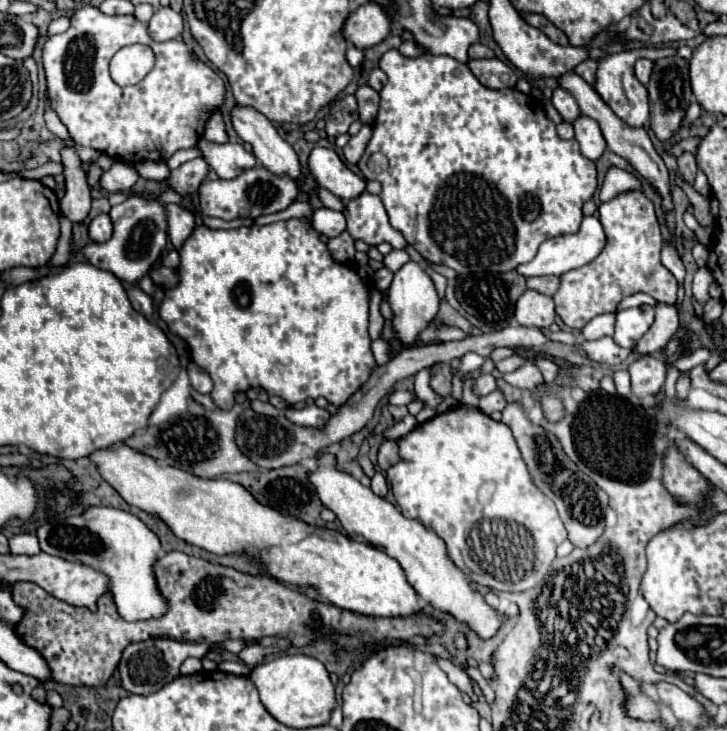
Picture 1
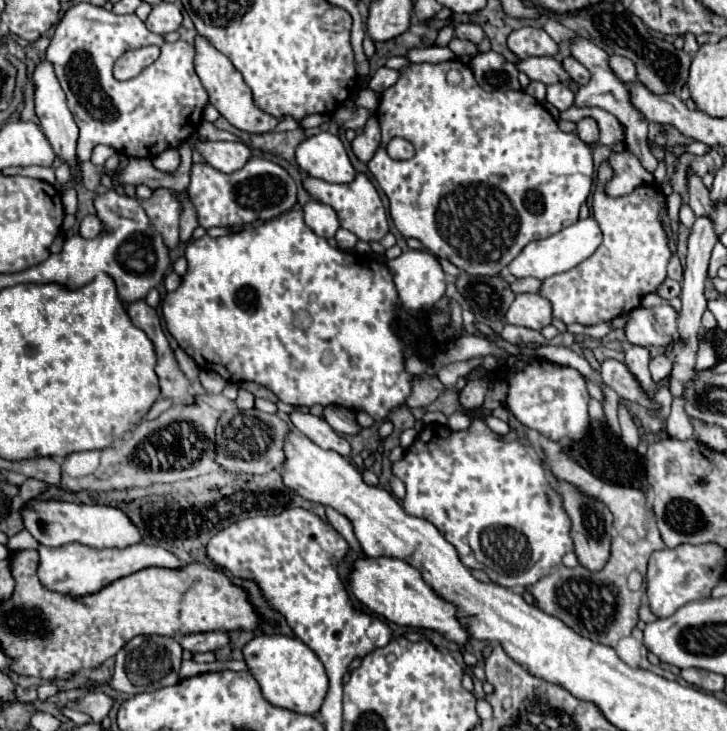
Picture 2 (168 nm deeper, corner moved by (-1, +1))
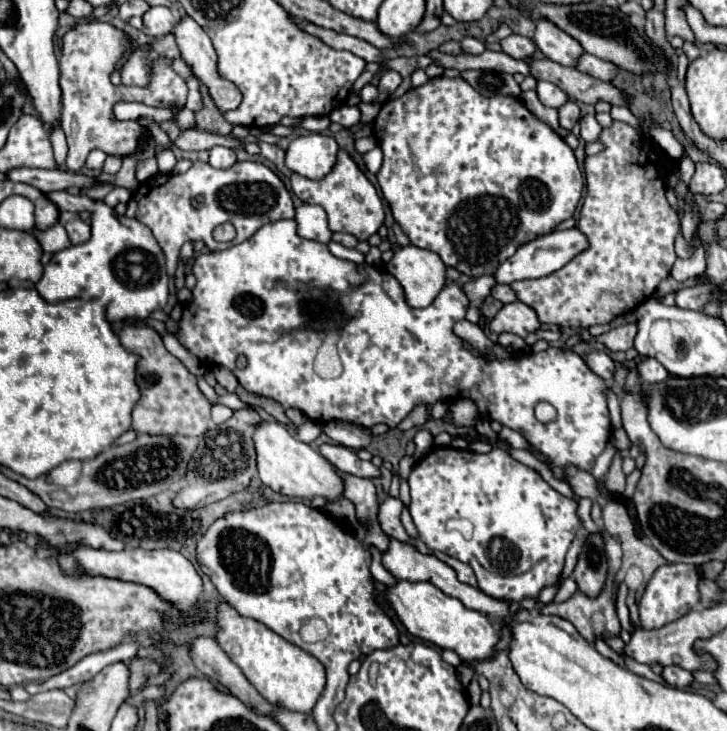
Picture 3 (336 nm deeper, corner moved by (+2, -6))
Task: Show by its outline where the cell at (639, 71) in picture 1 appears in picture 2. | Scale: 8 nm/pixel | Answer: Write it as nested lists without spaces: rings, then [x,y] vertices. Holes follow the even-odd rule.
[[[608,56],[608,62],[610,62],[610,70],[614,70],[614,76],[618,76],[622,82],[636,82],[636,68],[634,64],[628,60],[628,58],[622,58],[622,56]]]

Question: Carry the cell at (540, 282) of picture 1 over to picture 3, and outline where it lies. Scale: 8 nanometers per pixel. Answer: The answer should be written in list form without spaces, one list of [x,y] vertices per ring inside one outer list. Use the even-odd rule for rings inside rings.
[[[495,285],[491,295],[495,299],[499,299],[501,303],[513,303],[513,301],[517,301],[517,295],[515,295],[515,291],[509,285]]]

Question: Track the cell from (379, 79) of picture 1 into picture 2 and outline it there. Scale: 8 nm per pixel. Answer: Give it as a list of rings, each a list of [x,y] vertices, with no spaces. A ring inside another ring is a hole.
[[[382,66],[382,68],[378,68],[378,72],[372,76],[372,80],[368,82],[368,88],[370,90],[374,90],[376,94],[382,94],[386,88],[390,88],[390,86],[394,86],[394,82],[398,80],[398,70],[390,70],[390,68],[386,68],[386,66]]]

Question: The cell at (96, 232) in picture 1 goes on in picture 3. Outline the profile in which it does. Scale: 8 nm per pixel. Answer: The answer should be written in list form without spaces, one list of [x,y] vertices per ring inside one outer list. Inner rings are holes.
[[[61,212],[59,221],[67,229],[73,245],[85,243],[91,237],[91,227],[85,221],[81,221],[77,213]]]

